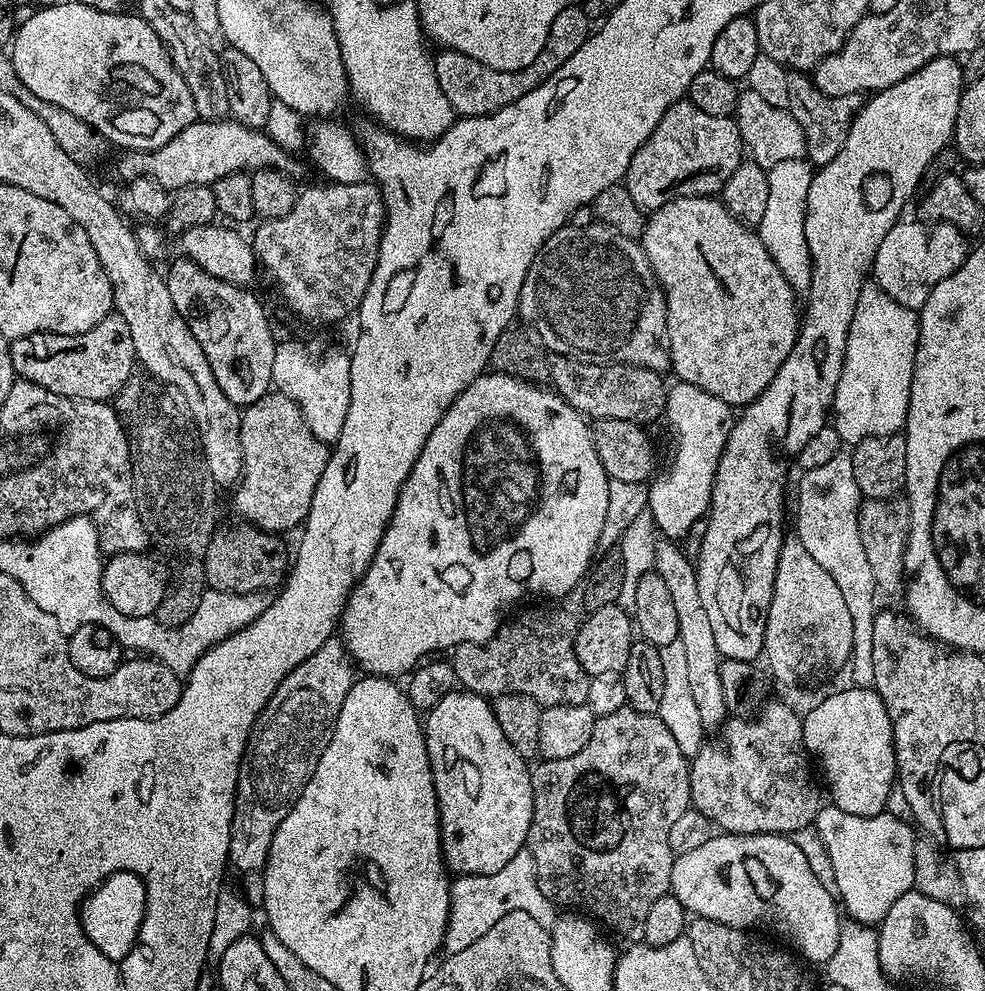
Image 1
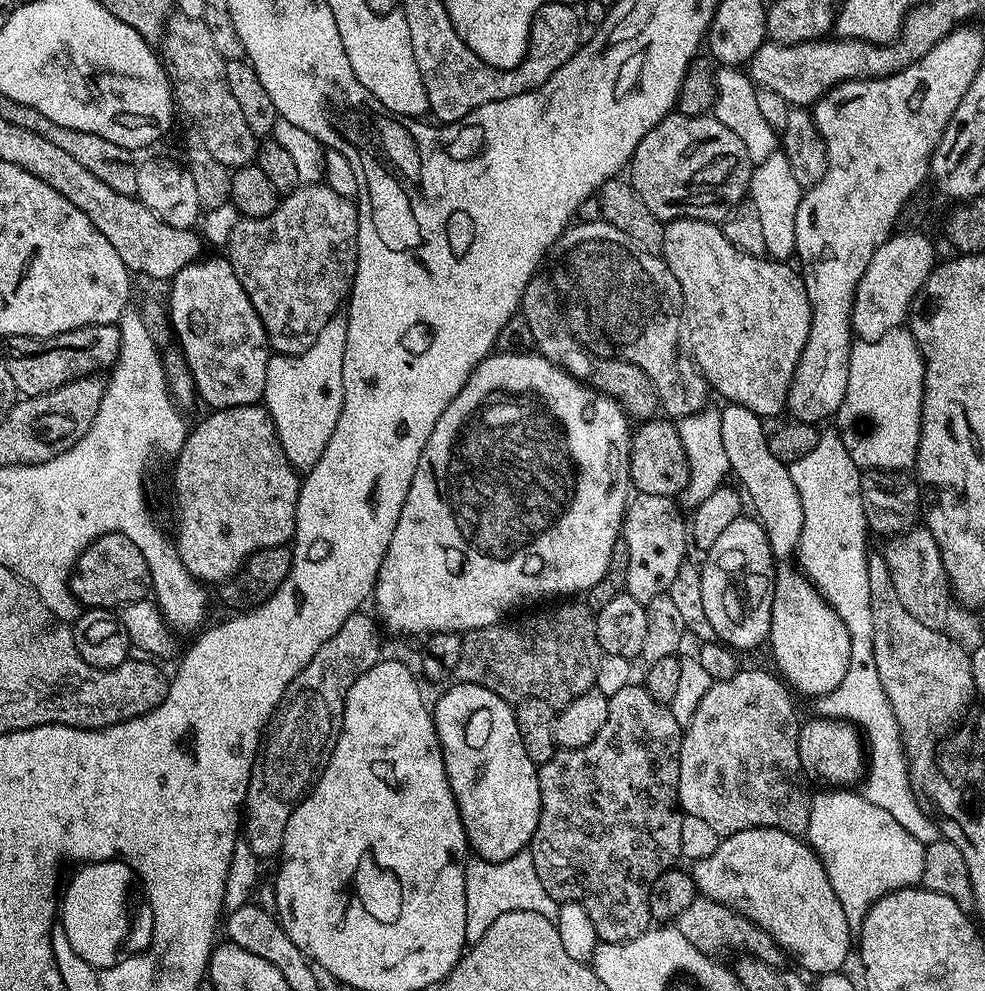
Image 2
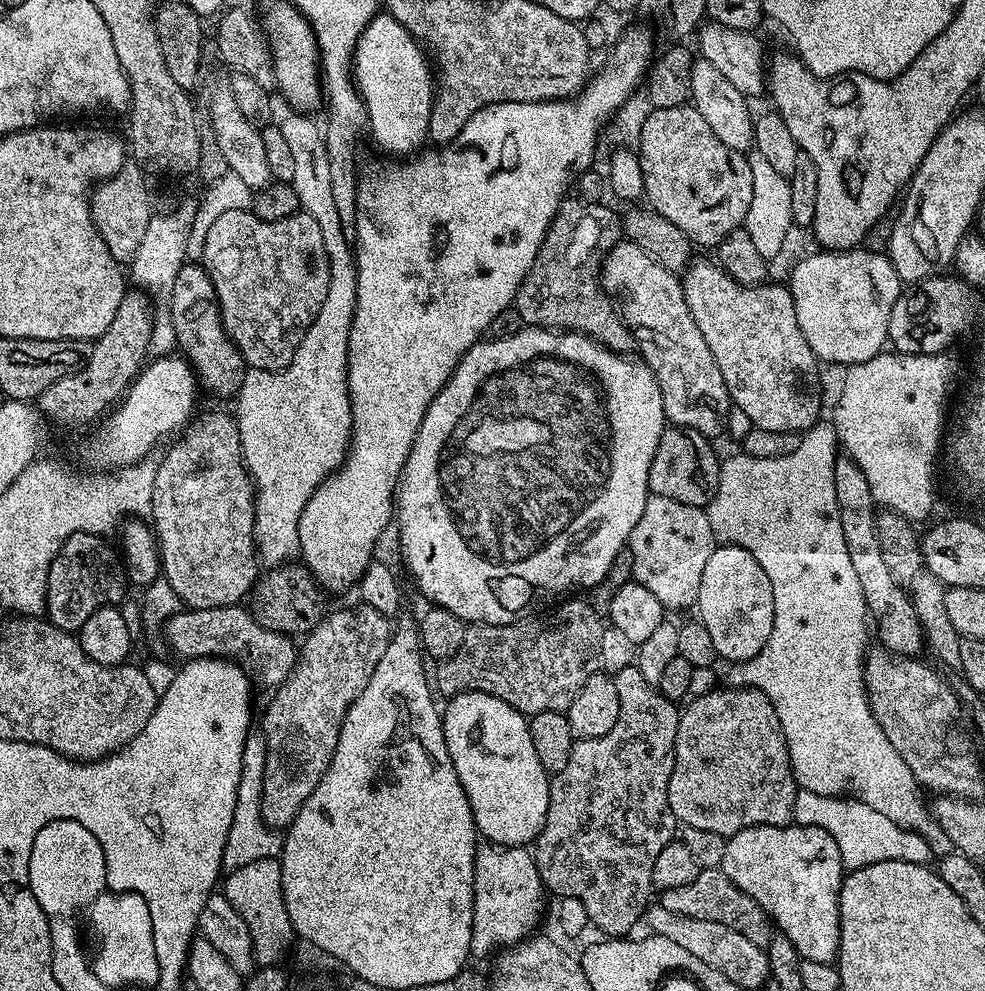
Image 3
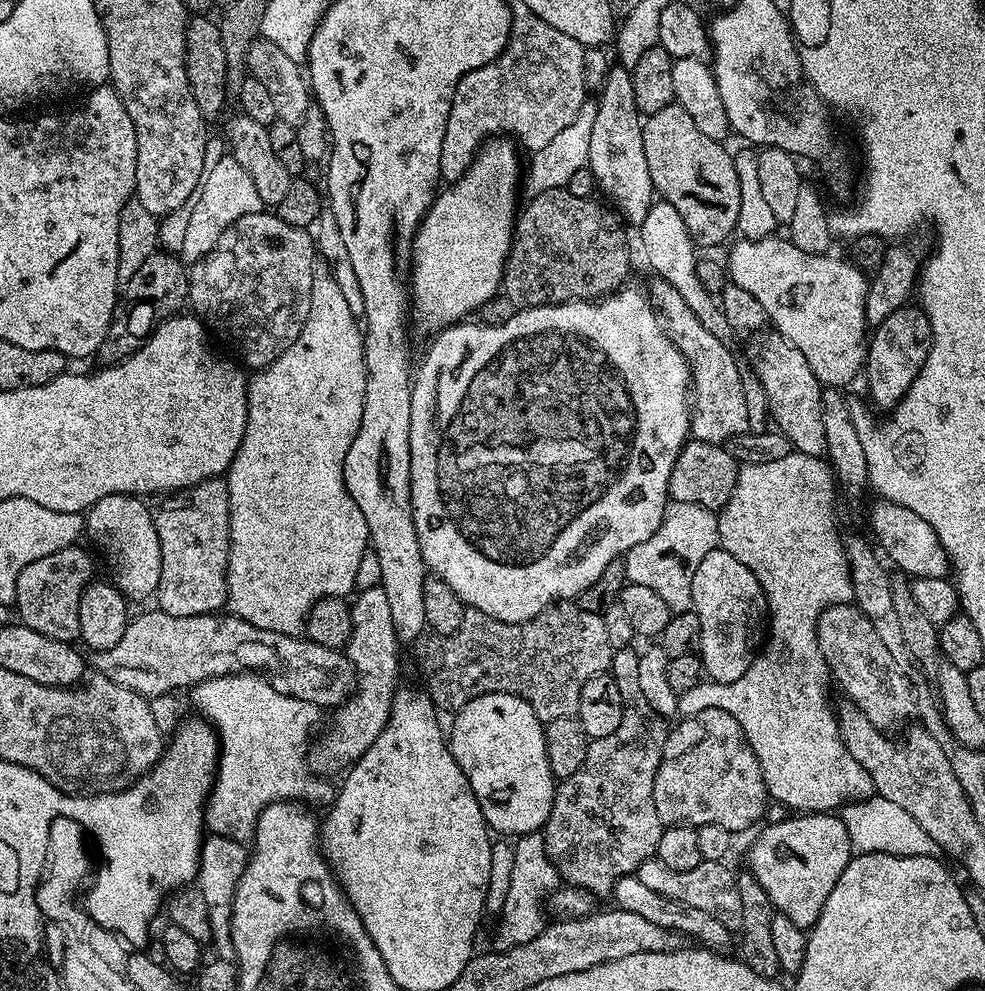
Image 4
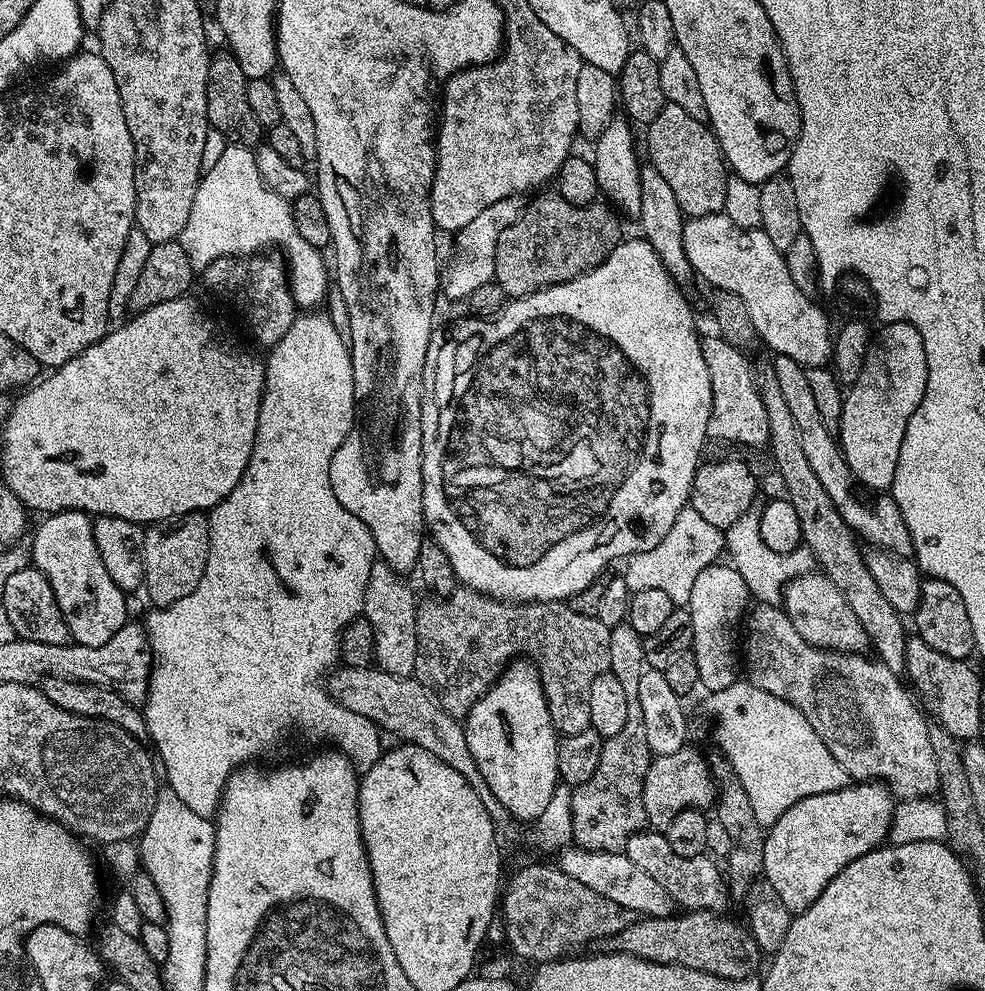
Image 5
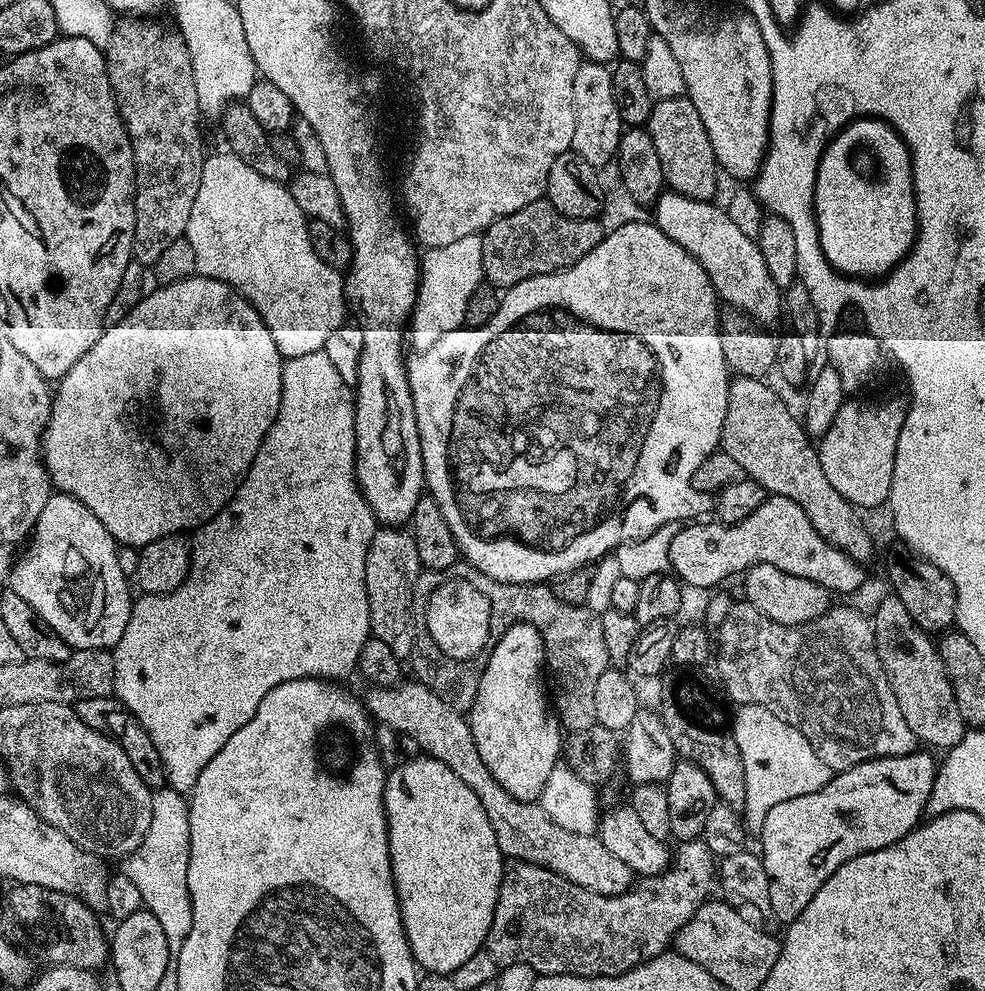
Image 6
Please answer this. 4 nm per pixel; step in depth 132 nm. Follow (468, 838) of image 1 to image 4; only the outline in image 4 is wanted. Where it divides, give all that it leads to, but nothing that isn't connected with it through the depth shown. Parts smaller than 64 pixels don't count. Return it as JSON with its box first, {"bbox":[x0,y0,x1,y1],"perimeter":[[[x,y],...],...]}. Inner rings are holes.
{"bbox":[450,692,557,838],"perimeter":[[[495,692],[471,700],[465,708],[455,713],[453,720],[456,721],[452,724],[452,732],[450,728],[452,756],[462,774],[466,774],[466,782],[470,782],[474,798],[478,798],[478,806],[489,829],[493,833],[505,832],[504,836],[508,838],[519,838],[527,832],[540,832],[548,821],[557,781],[546,758],[544,724],[534,714],[532,707],[514,694]]]}

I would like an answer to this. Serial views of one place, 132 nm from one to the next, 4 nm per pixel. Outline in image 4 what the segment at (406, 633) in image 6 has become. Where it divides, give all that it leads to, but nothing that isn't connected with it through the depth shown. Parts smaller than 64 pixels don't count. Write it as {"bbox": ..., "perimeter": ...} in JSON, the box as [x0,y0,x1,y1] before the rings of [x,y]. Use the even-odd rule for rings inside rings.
{"bbox":[310,588,402,772],"perimeter":[[[368,588],[350,604],[352,610],[352,633],[348,639],[346,655],[354,666],[358,681],[356,691],[347,702],[331,713],[332,729],[328,736],[315,741],[310,760],[324,772],[340,772],[352,767],[366,750],[374,744],[374,738],[382,732],[392,712],[392,697],[396,695],[400,676],[400,651],[402,645],[394,630],[394,618],[384,589]]]}

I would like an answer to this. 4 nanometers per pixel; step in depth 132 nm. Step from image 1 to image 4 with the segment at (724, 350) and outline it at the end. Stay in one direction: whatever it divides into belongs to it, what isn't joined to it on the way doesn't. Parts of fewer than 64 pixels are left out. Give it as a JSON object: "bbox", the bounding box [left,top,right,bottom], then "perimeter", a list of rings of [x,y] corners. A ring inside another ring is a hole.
{"bbox":[756,334,826,457],"perimeter":[[[779,334],[761,335],[760,345],[756,348],[756,376],[768,403],[775,427],[788,439],[795,451],[811,456],[823,457],[826,450],[826,433],[822,426],[822,385],[814,378],[814,370],[802,358],[791,342]]]}

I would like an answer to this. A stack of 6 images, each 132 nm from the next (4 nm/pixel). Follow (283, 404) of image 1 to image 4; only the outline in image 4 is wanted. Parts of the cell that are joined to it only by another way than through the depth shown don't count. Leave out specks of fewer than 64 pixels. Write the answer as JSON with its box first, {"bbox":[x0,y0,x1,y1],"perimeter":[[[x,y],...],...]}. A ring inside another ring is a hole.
{"bbox":[153,479,228,616],"perimeter":[[[223,479],[204,480],[192,488],[181,488],[165,495],[160,505],[154,508],[153,522],[157,530],[158,543],[161,547],[162,572],[154,595],[155,607],[166,614],[175,616],[207,616],[221,611],[228,603],[228,486]]]}

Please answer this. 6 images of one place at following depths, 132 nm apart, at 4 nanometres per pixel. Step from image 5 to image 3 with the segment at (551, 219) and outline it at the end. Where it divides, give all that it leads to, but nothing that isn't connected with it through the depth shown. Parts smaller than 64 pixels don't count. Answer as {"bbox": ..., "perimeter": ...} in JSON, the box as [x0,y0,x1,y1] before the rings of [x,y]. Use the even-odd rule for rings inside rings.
{"bbox":[514,198,638,354],"perimeter":[[[565,198],[560,201],[560,208],[538,250],[538,258],[534,258],[534,266],[530,266],[526,278],[522,278],[518,286],[514,307],[518,310],[518,314],[522,314],[525,325],[581,332],[614,353],[632,354],[637,351],[638,341],[620,319],[619,311],[614,307],[613,301],[601,283],[602,250],[613,248],[622,240],[621,217],[615,216],[606,205],[604,202],[589,202],[579,198]]]}

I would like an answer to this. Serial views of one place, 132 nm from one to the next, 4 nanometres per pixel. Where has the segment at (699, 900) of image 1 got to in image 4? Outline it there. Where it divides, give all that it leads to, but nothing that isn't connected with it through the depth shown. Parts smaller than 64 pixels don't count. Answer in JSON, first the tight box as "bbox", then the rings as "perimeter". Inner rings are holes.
{"bbox":[747,812,854,929],"perimeter":[[[818,812],[793,815],[777,824],[761,827],[756,834],[756,841],[748,852],[747,867],[752,876],[758,878],[762,890],[766,890],[768,900],[779,915],[790,918],[794,926],[811,929],[818,914],[822,914],[822,906],[826,906],[826,898],[830,898],[830,890],[834,890],[834,882],[842,878],[842,870],[846,870],[846,866],[852,861],[854,853],[850,846],[850,834],[846,834],[846,826],[840,821],[839,815]]]}

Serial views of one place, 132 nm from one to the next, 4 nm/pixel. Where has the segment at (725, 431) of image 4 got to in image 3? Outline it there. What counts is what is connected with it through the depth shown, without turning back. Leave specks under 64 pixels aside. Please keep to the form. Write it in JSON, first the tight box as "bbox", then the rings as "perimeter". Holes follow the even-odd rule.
{"bbox":[601,242,730,438],"perimeter":[[[621,242],[607,249],[603,257],[601,283],[609,297],[614,298],[620,319],[635,335],[639,355],[654,374],[662,394],[662,406],[667,423],[683,428],[689,433],[697,432],[709,438],[716,438],[719,432],[723,433],[730,409],[726,381],[722,378],[722,370],[718,370],[718,362],[714,362],[714,354],[710,354],[710,346],[706,346],[706,338],[702,338],[702,330],[698,330],[698,322],[694,322],[690,314],[690,306],[686,306],[681,277],[666,270],[666,266],[654,262],[636,244]]]}

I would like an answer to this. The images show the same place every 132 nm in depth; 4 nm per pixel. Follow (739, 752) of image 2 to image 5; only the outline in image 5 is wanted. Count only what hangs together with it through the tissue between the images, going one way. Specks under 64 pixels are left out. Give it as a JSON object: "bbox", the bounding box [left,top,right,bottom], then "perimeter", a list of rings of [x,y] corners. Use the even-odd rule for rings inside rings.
{"bbox":[642,746,717,830],"perimeter":[[[685,746],[682,750],[674,750],[674,754],[666,754],[653,759],[646,770],[646,782],[642,786],[642,802],[646,806],[646,824],[649,829],[663,830],[677,814],[687,808],[708,810],[717,801],[717,781],[713,777],[709,761],[693,746]]]}

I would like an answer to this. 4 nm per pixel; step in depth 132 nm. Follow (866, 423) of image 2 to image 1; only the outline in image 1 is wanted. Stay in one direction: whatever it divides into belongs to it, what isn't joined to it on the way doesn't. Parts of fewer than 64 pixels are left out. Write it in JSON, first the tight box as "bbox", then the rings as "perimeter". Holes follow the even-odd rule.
{"bbox":[831,286,920,446],"perimeter":[[[865,286],[860,291],[858,306],[854,310],[854,322],[850,322],[846,358],[831,410],[834,426],[845,445],[854,446],[859,440],[871,436],[894,436],[903,429],[910,406],[910,382],[914,374],[919,333],[920,322],[913,309],[894,302],[894,298],[890,298],[881,288]]]}

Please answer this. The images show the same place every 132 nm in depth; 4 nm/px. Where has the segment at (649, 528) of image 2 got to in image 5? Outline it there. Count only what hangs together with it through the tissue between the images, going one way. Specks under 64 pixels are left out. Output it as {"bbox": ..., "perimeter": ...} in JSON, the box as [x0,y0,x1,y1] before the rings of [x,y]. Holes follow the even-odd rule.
{"bbox":[622,506,726,606],"perimeter":[[[686,506],[674,518],[674,526],[666,530],[662,542],[650,550],[635,552],[627,557],[628,564],[622,569],[622,575],[629,592],[638,590],[662,590],[674,606],[686,606],[690,602],[690,590],[694,590],[694,581],[706,566],[717,563],[726,548],[725,533],[718,526],[706,522],[698,510]]]}

